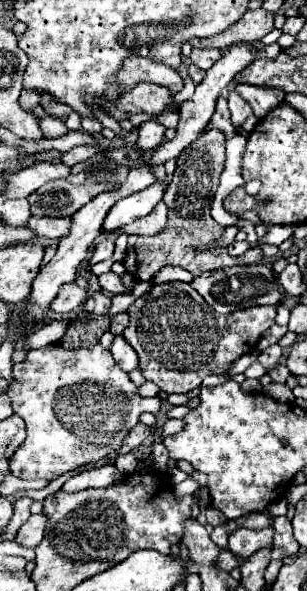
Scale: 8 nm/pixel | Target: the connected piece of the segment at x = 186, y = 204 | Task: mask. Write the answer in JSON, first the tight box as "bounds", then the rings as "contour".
{"bounds":[125,127,261,277],"contour":[[[209,127],[199,135],[197,141],[193,141],[189,145],[189,149],[183,149],[181,155],[177,157],[177,169],[175,169],[169,189],[165,193],[165,203],[169,207],[167,229],[155,237],[141,237],[141,235],[129,237],[125,267],[131,277],[137,275],[139,267],[149,259],[149,255],[155,255],[155,259],[161,257],[161,269],[167,265],[177,265],[177,267],[191,271],[193,275],[201,275],[205,271],[215,271],[215,269],[229,267],[229,265],[261,263],[261,259],[231,257],[227,247],[211,247],[205,251],[193,249],[197,245],[217,243],[217,239],[221,239],[221,235],[225,231],[225,227],[219,225],[211,217],[211,203],[213,203],[215,191],[219,187],[219,175],[223,173],[223,169],[225,169],[225,135],[219,129]]]}

